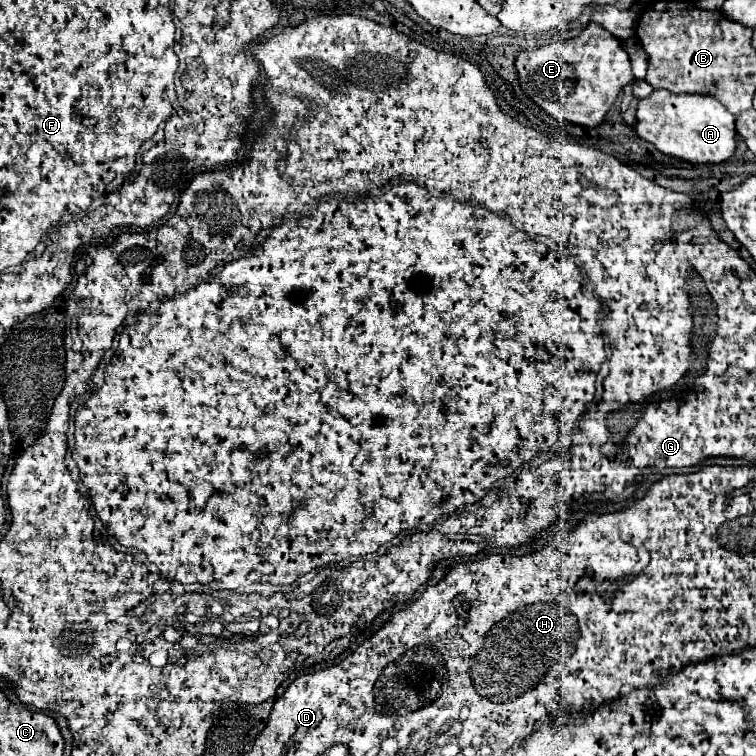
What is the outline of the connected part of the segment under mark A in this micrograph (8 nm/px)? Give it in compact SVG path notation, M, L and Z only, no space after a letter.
M654 90L652 96L638 102L634 130L642 140L652 142L662 154L690 164L720 164L736 150L734 116L730 116L730 112L726 112L726 108L712 96L676 96L672 92Z

